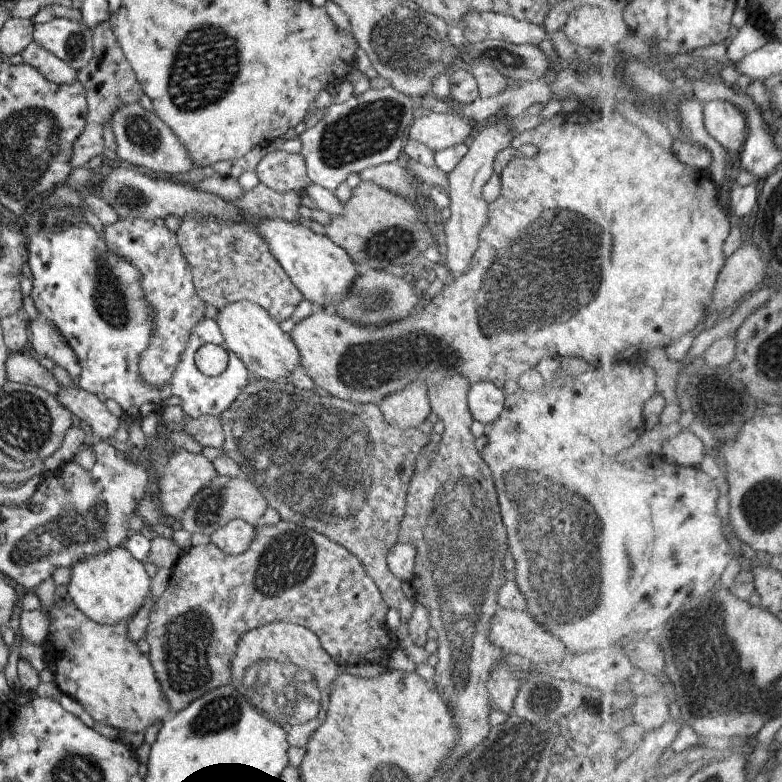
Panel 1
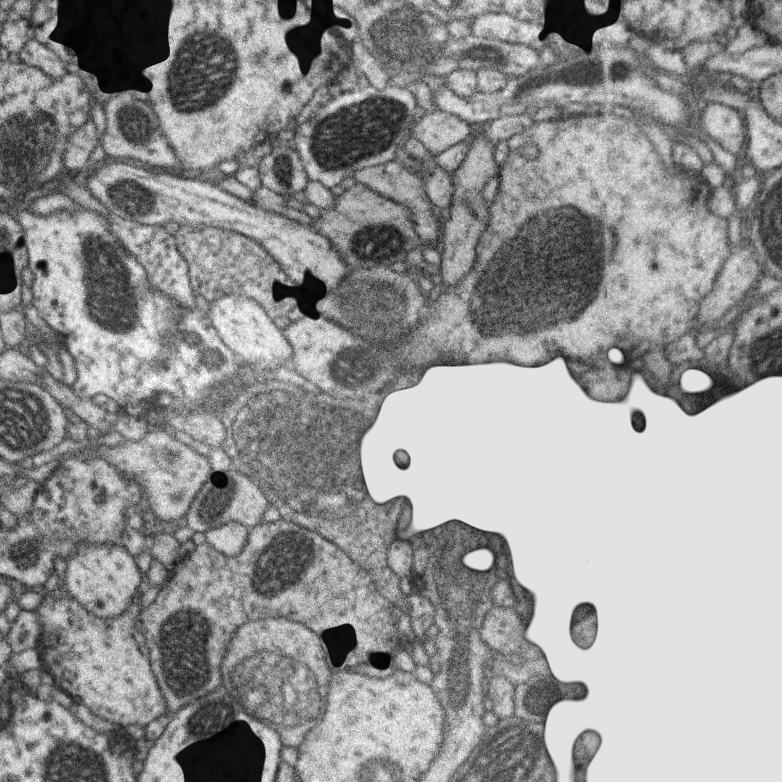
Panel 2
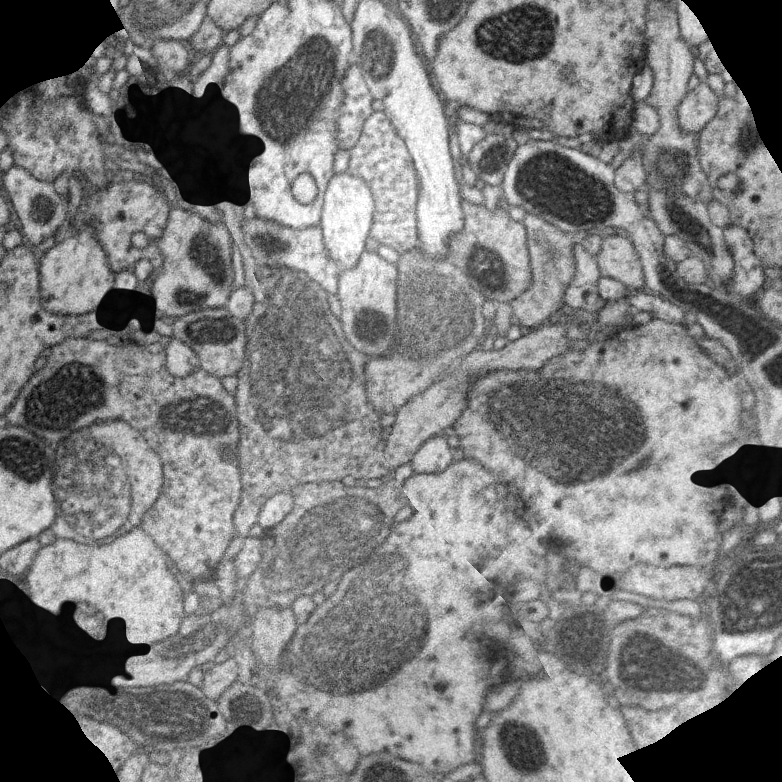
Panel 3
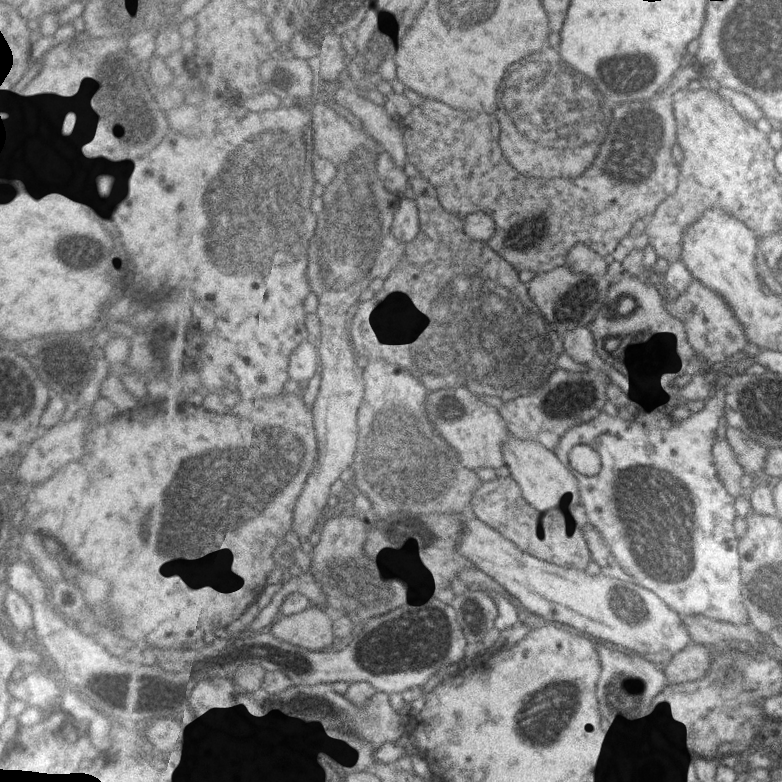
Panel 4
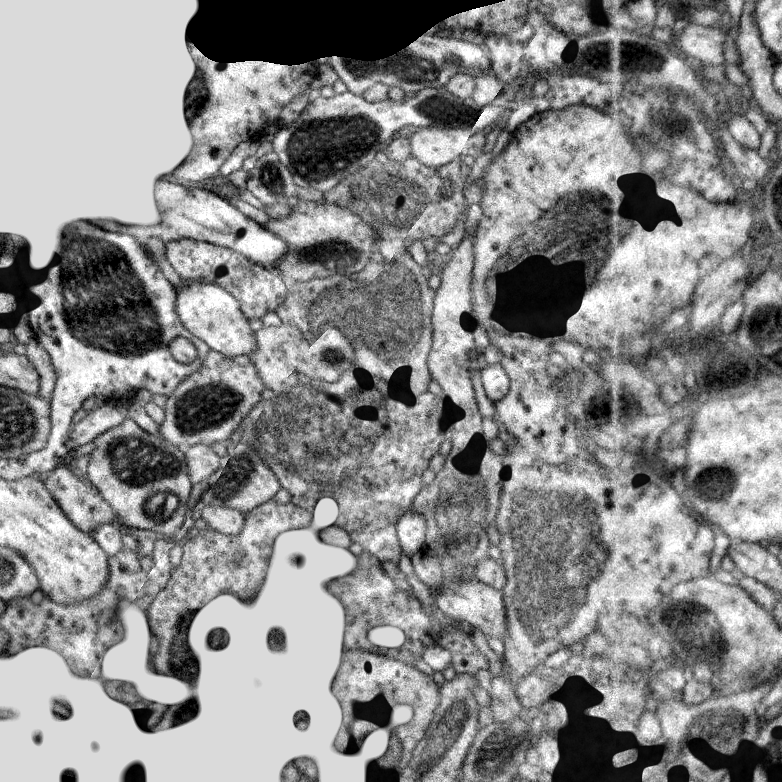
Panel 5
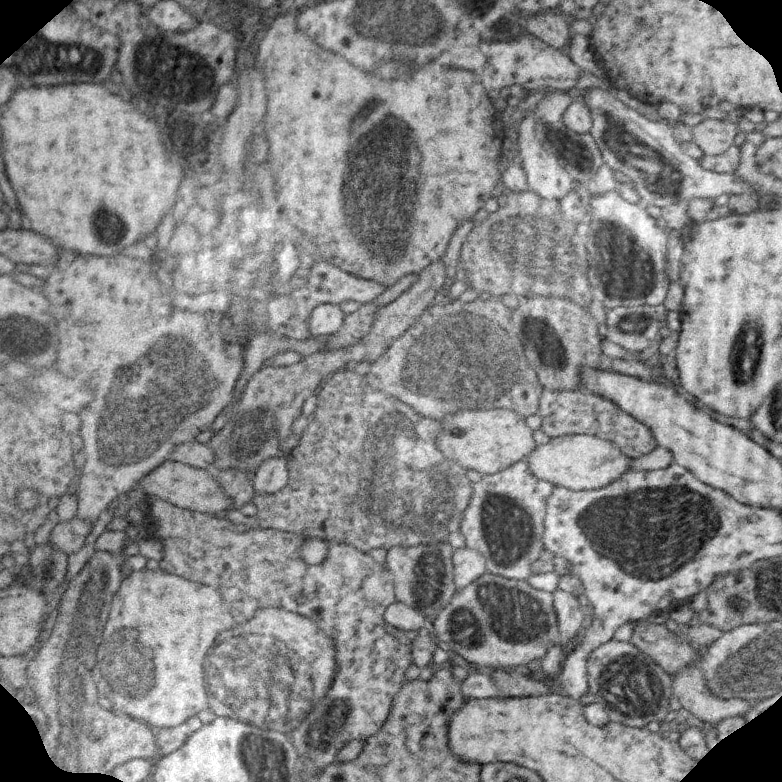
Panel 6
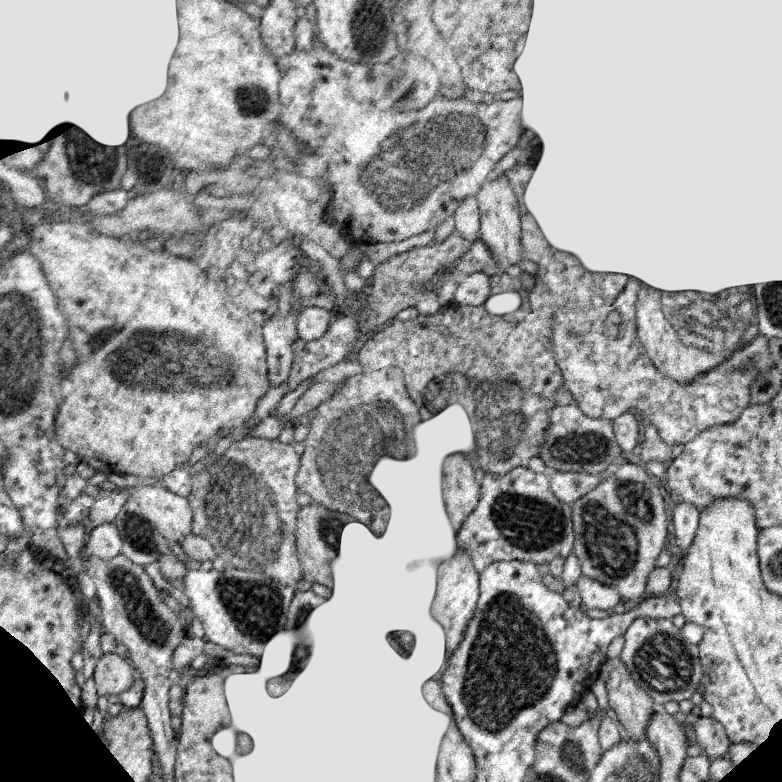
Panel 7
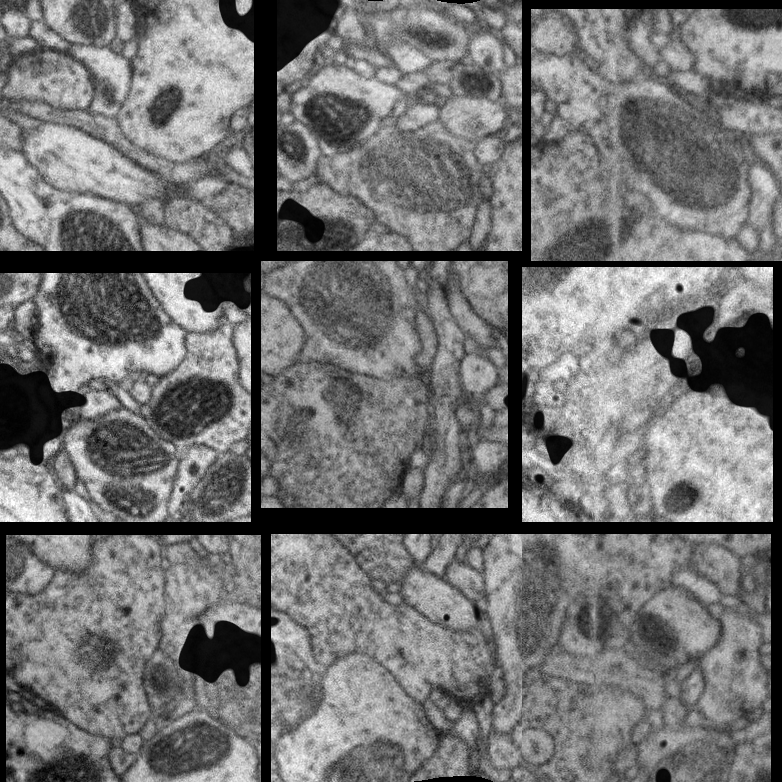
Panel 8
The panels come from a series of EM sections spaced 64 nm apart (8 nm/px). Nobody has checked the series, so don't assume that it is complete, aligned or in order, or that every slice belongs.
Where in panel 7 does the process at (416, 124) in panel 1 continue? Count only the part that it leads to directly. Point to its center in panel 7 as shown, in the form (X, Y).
(170, 514)

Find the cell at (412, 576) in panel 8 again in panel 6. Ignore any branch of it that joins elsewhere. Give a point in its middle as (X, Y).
(197, 490)

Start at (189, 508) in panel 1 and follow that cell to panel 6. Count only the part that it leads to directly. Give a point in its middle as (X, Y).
(423, 578)

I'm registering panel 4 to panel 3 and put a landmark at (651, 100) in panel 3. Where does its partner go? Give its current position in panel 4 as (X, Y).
(401, 766)

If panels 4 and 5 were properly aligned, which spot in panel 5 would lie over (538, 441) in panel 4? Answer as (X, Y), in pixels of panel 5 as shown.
(231, 363)

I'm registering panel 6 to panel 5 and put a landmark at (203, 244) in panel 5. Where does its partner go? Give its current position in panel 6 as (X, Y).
(628, 420)

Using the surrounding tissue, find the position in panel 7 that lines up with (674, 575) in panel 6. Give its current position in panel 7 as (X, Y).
(551, 691)

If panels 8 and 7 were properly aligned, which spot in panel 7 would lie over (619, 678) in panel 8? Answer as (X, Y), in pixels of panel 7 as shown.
(425, 34)

